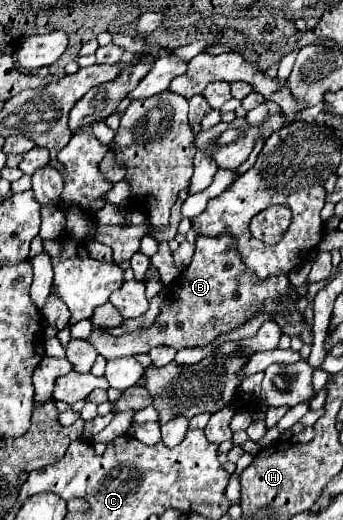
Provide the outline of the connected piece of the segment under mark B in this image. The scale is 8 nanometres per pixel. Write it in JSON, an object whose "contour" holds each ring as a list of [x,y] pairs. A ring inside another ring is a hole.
{"contour":[[[198,236],[196,252],[190,266],[178,276],[170,302],[162,308],[162,314],[158,316],[156,324],[150,330],[142,330],[126,336],[112,336],[106,330],[102,332],[102,328],[94,328],[88,342],[106,360],[142,354],[160,344],[180,350],[190,346],[204,346],[212,342],[218,334],[224,334],[244,324],[258,312],[276,312],[276,322],[280,324],[282,332],[290,336],[302,336],[304,342],[312,344],[312,332],[308,330],[304,316],[296,310],[294,302],[280,300],[288,292],[290,286],[288,276],[282,274],[270,280],[256,280],[250,270],[248,272],[244,270],[246,268],[240,264],[238,250],[234,248],[230,236],[220,236],[220,238]]]}

